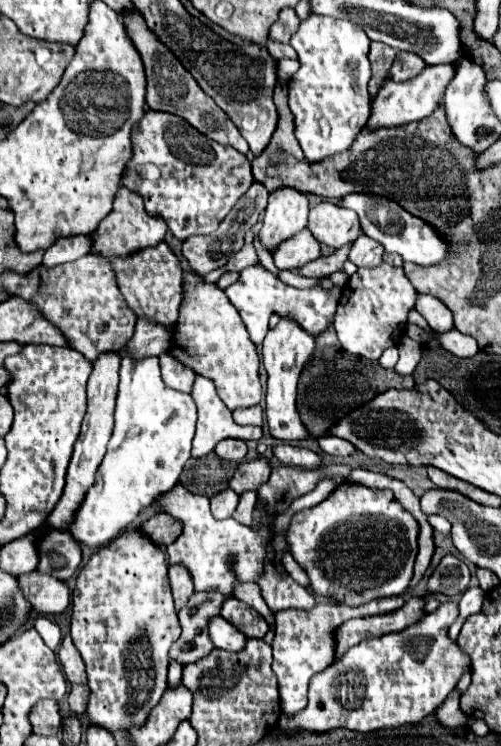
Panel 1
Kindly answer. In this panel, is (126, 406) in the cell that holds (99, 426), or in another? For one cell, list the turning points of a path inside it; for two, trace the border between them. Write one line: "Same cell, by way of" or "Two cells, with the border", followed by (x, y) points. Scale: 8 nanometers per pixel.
Two cells, with the border (78, 503), (82, 502), (86, 491), (89, 491), (89, 488), (93, 485), (95, 474), (105, 457), (106, 447), (113, 433), (122, 352)

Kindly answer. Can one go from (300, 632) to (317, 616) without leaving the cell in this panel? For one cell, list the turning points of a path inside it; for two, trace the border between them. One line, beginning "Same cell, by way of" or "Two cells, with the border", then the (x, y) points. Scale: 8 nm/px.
Same cell, by way of (310, 626)

